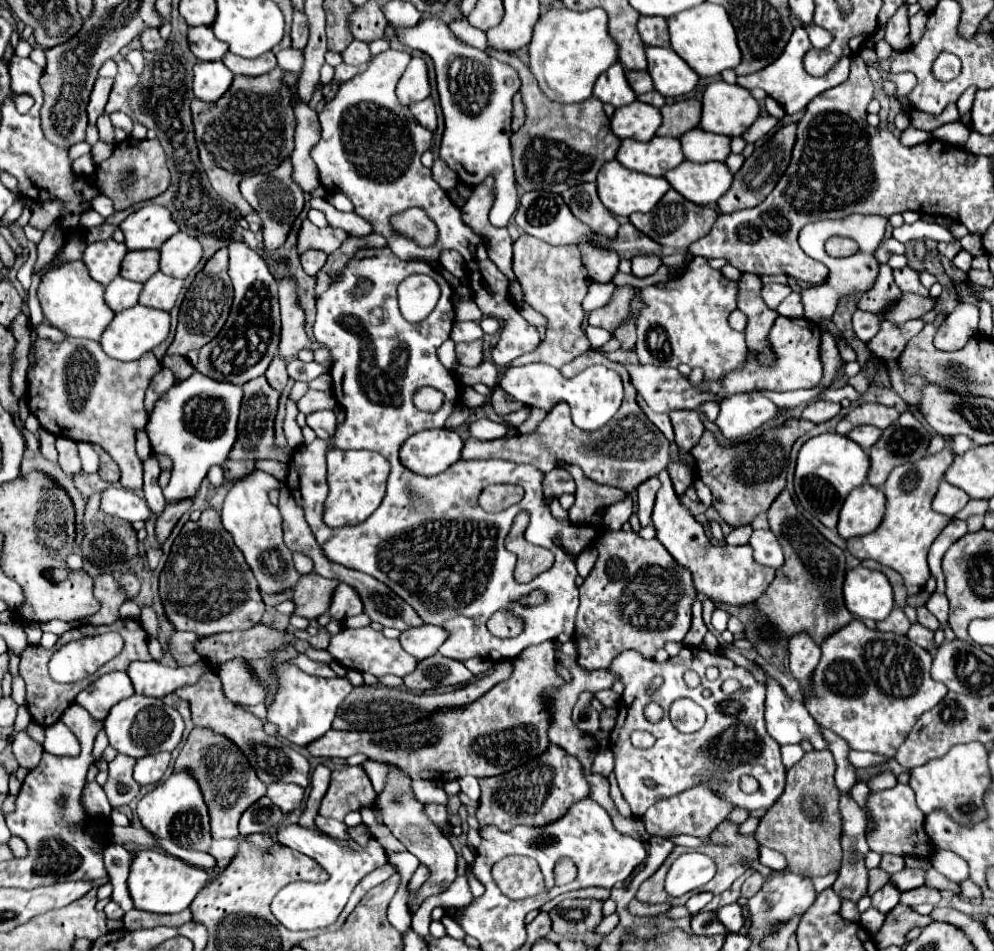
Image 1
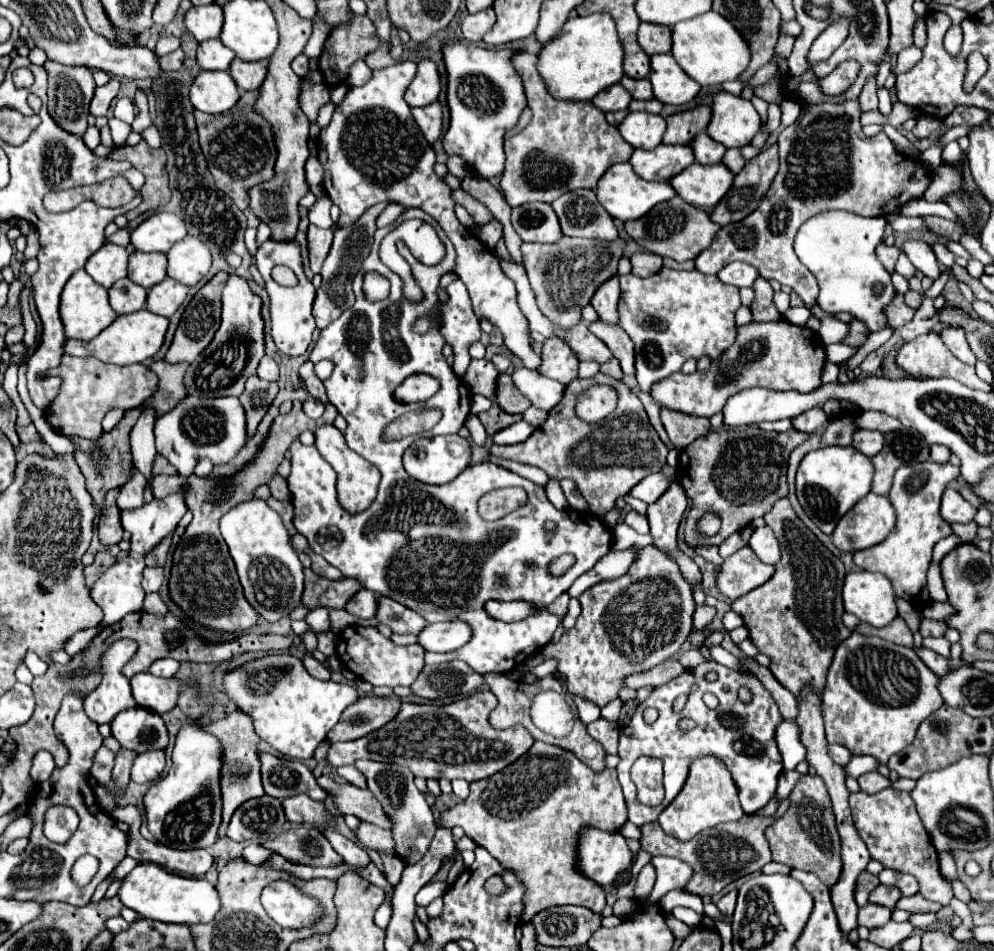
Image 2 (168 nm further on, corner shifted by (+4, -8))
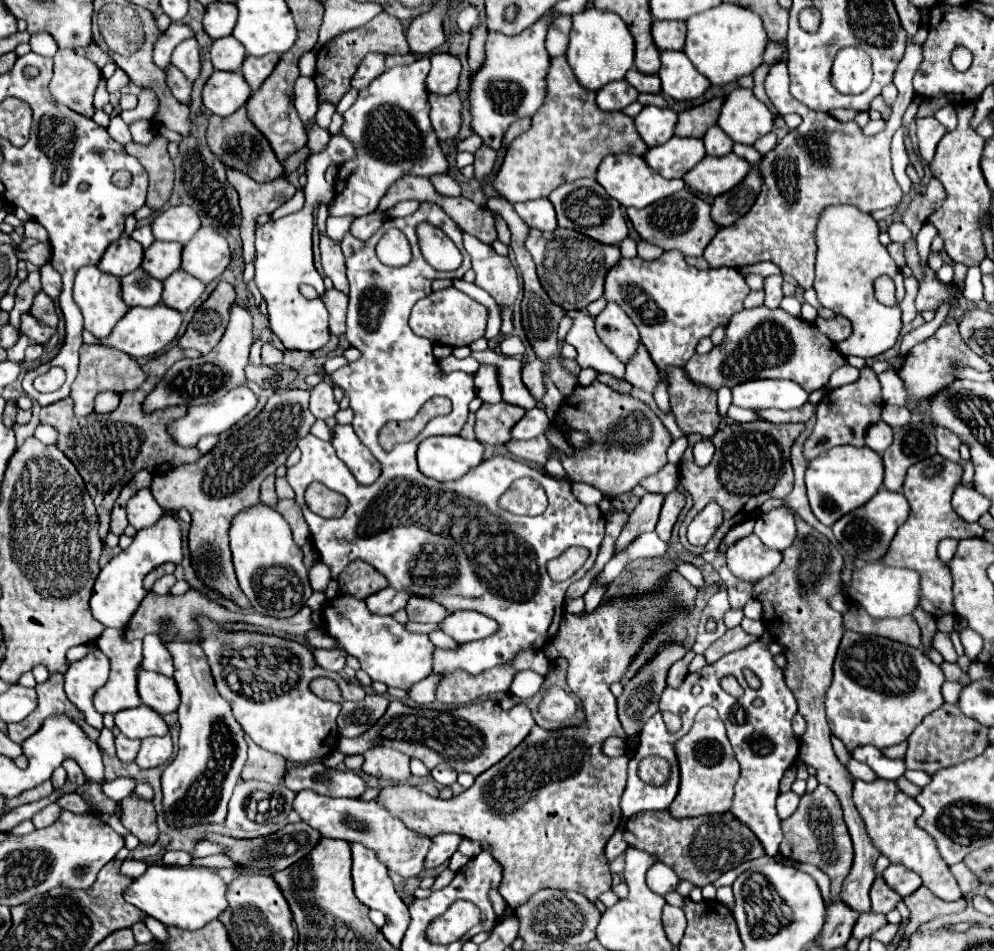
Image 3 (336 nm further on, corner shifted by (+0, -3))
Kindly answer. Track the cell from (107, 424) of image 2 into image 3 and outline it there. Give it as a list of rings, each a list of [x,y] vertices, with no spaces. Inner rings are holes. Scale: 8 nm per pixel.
[[[102,392],[98,398],[96,398],[96,412],[98,414],[106,414],[106,412],[112,412],[114,406],[118,406],[120,400],[116,394],[112,392]]]

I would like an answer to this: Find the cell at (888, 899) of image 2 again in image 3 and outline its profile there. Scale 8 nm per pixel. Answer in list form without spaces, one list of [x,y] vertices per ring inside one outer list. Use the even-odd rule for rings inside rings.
[[[878,876],[872,884],[870,890],[870,900],[872,900],[872,912],[882,912],[888,914],[890,910],[896,908],[896,904],[902,900],[886,882],[882,876]]]

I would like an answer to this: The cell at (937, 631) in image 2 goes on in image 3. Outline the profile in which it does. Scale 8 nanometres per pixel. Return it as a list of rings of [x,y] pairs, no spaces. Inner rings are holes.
[[[936,632],[936,636],[934,636],[934,640],[932,640],[932,646],[944,656],[944,660],[948,660],[948,662],[956,662],[956,652],[954,652],[954,646],[952,646],[952,642],[950,642],[950,638],[948,638],[948,634],[944,634],[944,632]]]

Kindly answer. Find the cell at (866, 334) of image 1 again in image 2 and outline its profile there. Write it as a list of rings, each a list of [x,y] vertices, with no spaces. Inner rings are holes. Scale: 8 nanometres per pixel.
[[[822,315],[820,317],[820,339],[824,341],[824,345],[830,345],[830,343],[840,343],[842,337],[846,337],[848,333],[848,323],[842,323],[838,319],[834,319],[832,315]]]

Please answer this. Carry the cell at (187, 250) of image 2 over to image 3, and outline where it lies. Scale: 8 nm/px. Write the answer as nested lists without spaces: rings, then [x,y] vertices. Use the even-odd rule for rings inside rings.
[[[200,228],[194,238],[182,248],[182,270],[190,276],[212,282],[224,272],[230,262],[228,242],[214,228]]]

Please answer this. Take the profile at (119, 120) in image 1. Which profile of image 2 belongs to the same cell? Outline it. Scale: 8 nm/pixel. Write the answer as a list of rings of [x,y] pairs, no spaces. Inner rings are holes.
[[[122,97],[118,103],[116,103],[116,107],[114,107],[114,117],[116,119],[122,119],[122,121],[126,121],[126,123],[132,123],[134,121],[134,103],[128,99],[128,97]]]

